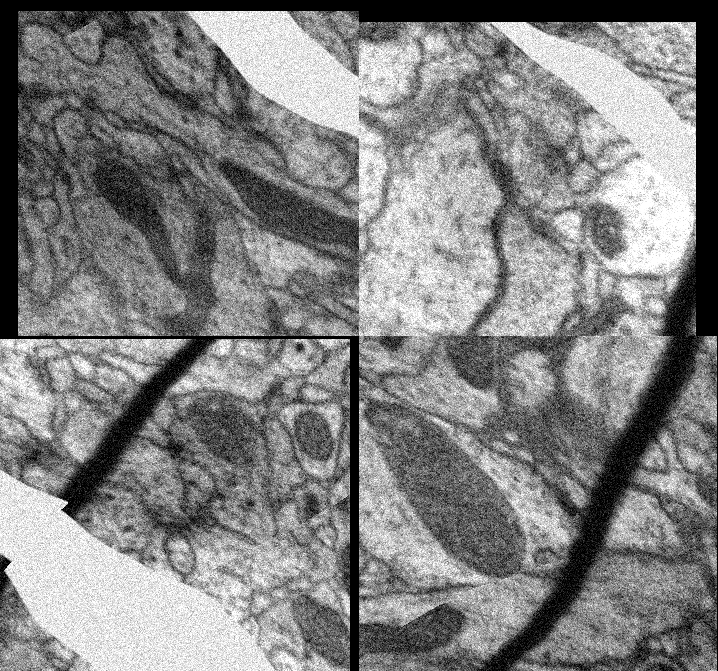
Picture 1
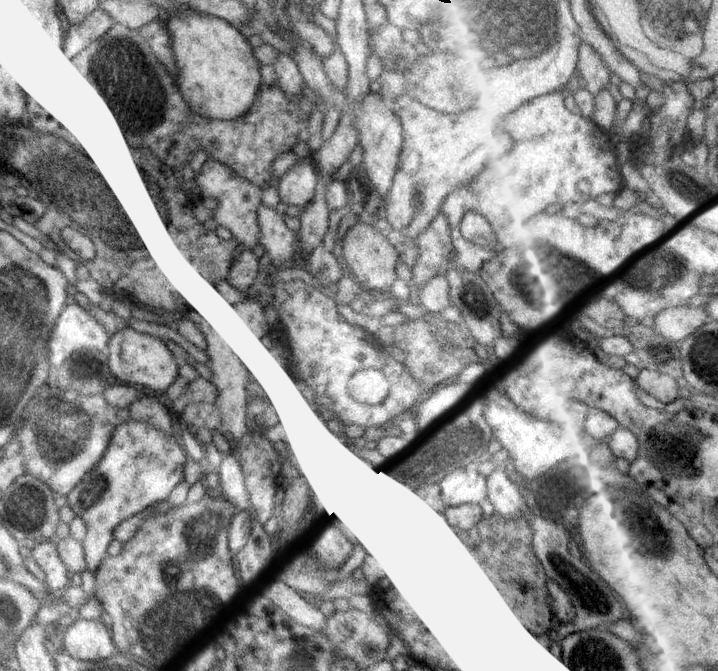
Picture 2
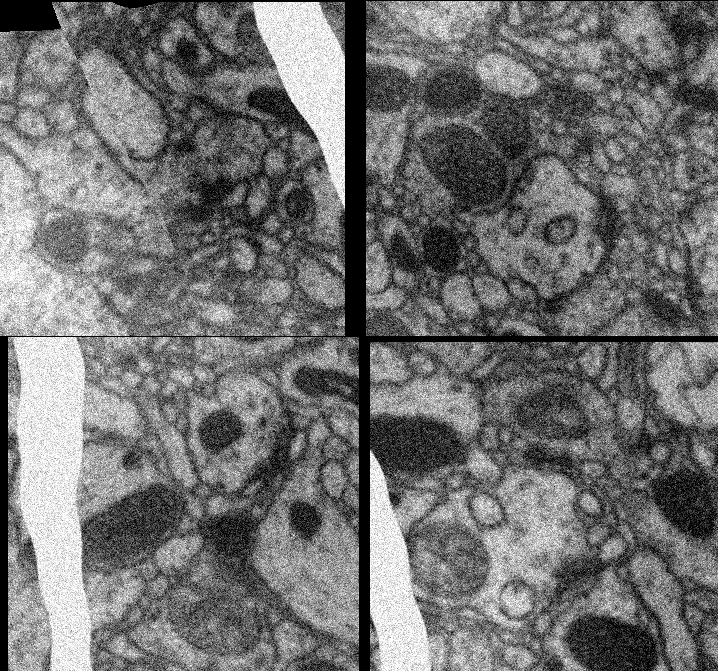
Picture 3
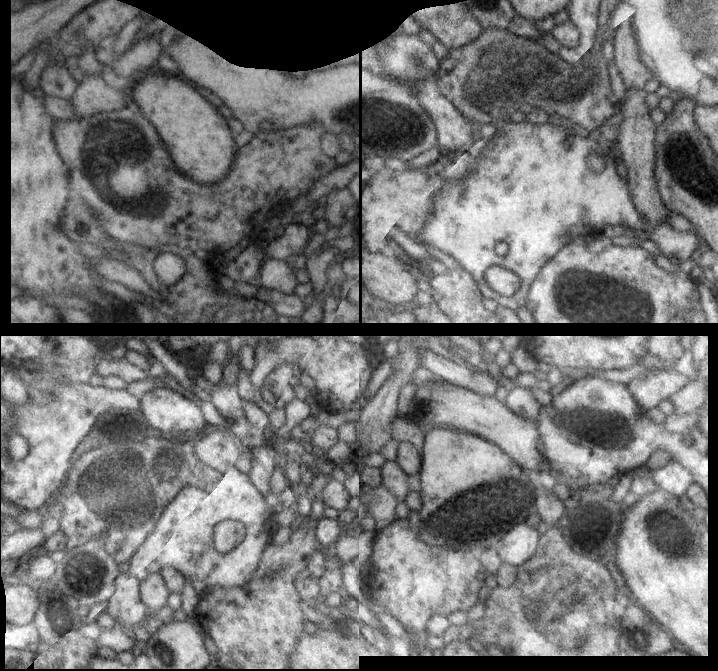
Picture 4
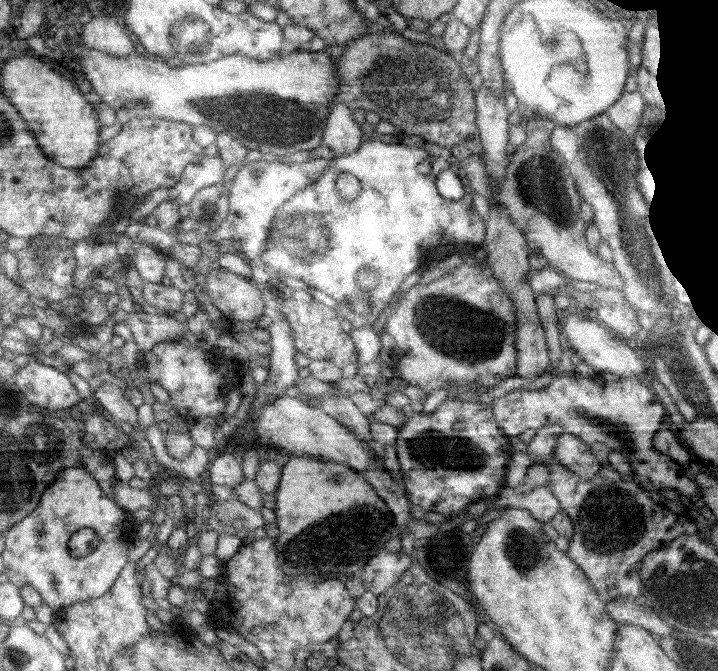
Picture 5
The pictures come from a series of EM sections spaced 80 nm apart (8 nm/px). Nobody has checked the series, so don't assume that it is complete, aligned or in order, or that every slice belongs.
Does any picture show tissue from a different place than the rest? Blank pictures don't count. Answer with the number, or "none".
1

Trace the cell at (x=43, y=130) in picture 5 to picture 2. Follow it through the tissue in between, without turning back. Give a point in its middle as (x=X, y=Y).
(x=218, y=75)

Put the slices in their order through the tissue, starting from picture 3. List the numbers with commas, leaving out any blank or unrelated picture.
3, 5, 4, 2

